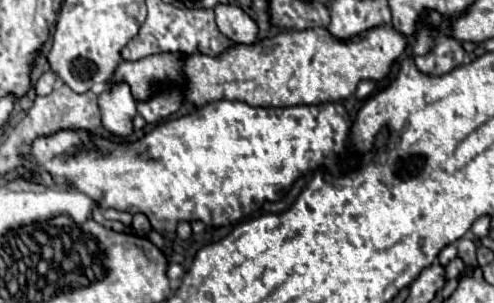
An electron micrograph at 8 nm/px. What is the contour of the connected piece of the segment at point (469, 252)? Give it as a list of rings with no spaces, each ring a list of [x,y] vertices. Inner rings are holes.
[[[461,238],[457,242],[458,256],[463,260],[467,269],[467,274],[470,275],[476,267],[478,267],[476,257],[476,245],[467,238]]]

